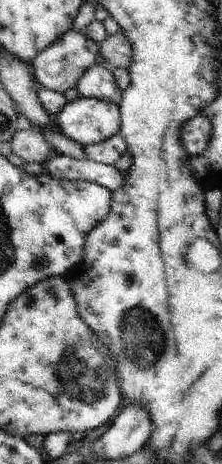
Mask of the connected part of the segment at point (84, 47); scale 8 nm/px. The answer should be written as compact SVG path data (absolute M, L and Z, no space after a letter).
M70 30L59 37L48 49L34 58L31 67L34 69L34 80L58 93L66 93L68 89L76 87L86 70L96 64L99 56L99 43L90 39L83 30Z

